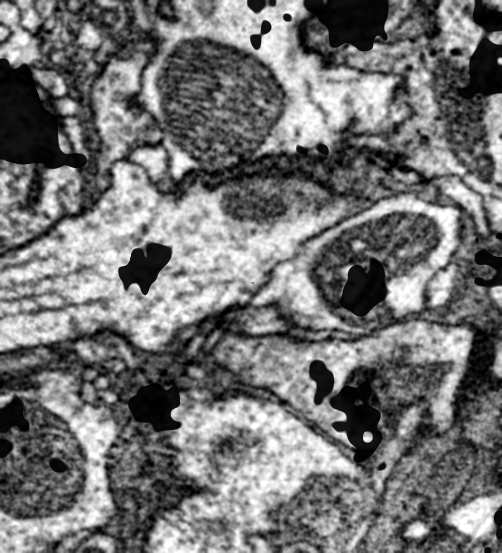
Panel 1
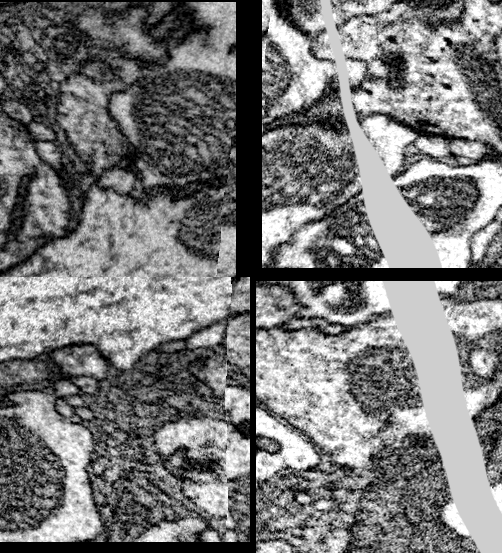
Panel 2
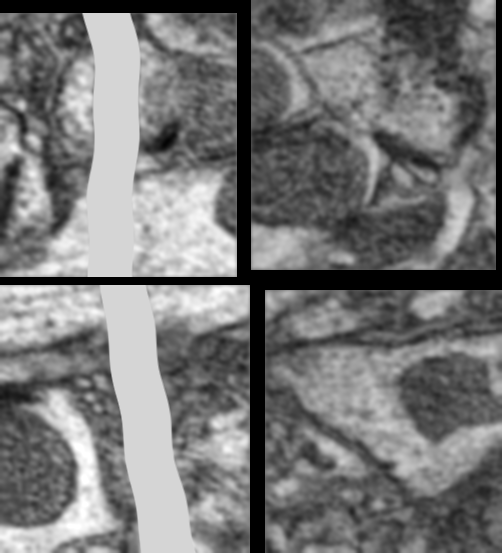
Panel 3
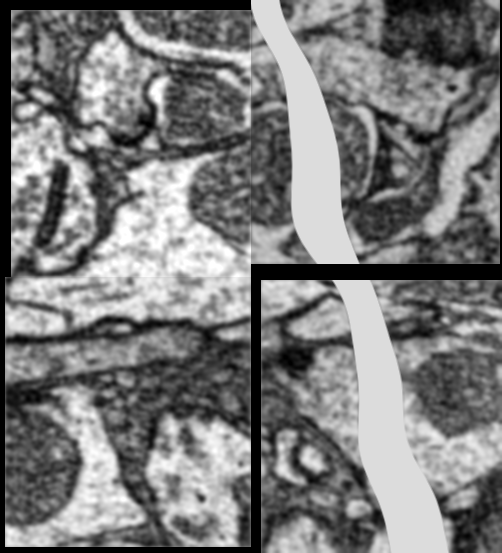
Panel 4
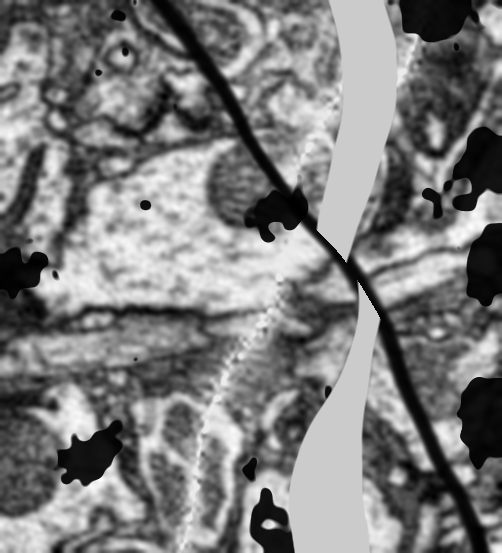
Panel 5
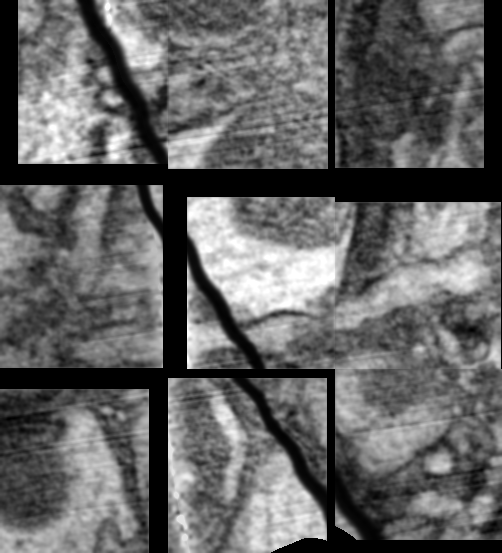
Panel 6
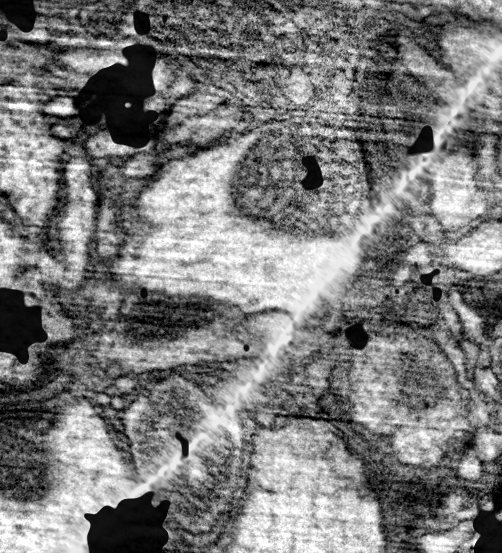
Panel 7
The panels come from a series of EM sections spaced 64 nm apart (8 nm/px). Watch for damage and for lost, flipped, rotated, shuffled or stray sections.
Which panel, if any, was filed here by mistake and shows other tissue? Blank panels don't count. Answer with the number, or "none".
none

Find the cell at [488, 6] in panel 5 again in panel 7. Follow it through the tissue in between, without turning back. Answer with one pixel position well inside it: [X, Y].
[460, 48]

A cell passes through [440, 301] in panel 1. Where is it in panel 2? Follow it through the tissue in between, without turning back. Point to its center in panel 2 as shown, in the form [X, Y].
[482, 240]

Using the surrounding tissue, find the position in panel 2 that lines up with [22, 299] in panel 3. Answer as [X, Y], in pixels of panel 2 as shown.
[22, 302]

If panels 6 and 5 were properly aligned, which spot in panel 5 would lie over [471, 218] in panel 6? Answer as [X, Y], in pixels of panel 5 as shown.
[491, 204]

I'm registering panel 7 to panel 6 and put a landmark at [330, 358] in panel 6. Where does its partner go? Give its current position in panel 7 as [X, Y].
[331, 339]

